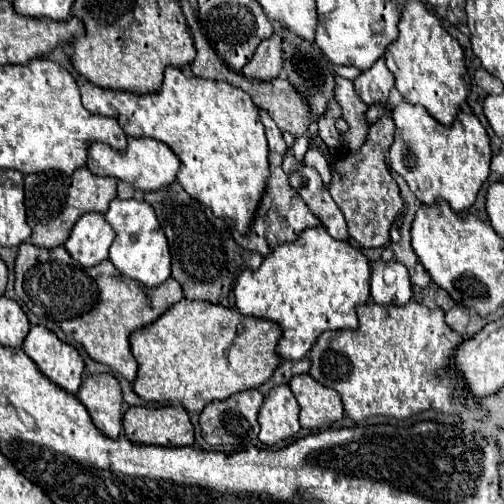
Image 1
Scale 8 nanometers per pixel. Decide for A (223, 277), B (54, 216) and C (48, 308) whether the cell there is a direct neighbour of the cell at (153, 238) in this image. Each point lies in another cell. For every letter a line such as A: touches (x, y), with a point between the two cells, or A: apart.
A: touches (162, 231)
B: touches (108, 205)
C: touches (135, 279)

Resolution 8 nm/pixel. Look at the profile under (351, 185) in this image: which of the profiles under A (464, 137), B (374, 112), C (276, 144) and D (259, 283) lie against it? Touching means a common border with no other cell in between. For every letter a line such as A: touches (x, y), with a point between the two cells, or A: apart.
A: touches (392, 138)
B: touches (378, 119)
C: apart
D: touches (356, 246)

